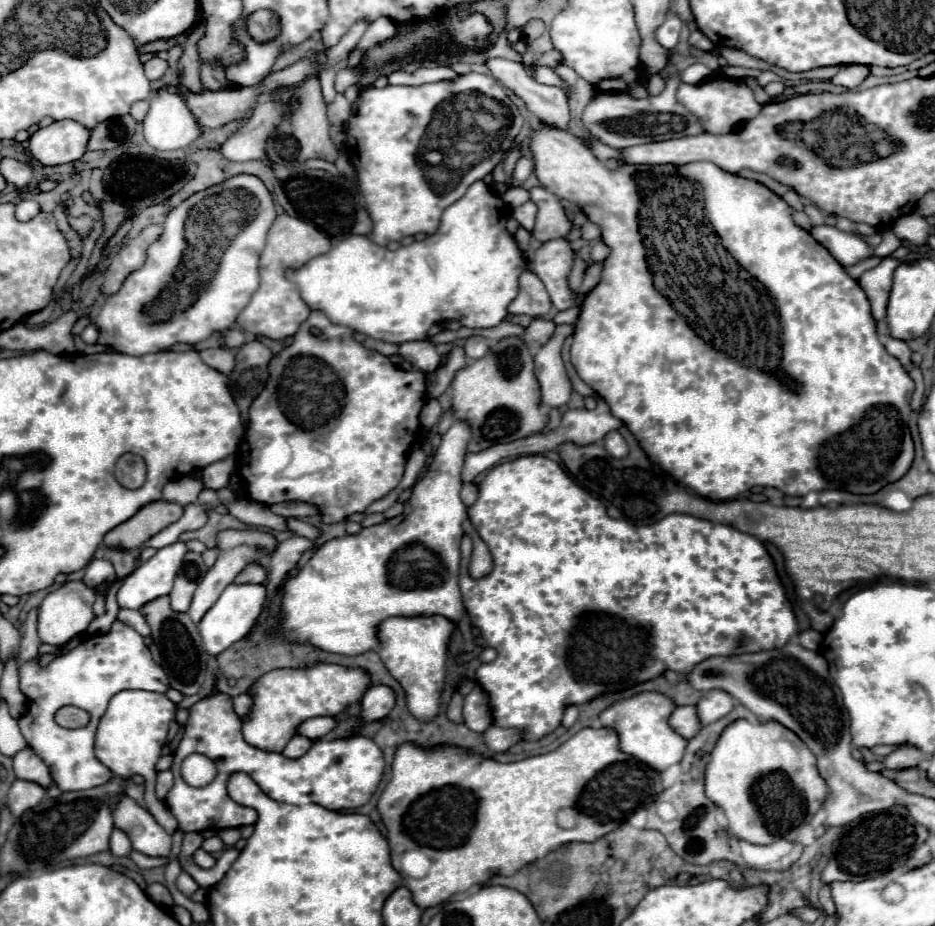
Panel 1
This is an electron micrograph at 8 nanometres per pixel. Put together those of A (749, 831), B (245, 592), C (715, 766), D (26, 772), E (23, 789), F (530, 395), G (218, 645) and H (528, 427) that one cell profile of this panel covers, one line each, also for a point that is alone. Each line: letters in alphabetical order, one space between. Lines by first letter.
A C
B G
D
E
F H

